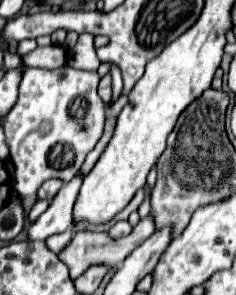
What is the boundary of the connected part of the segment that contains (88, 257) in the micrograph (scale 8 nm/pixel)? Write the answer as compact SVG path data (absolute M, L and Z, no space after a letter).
M152 216L140 220L128 236L118 240L112 240L106 232L80 232L80 236L74 236L68 248L60 254L60 260L68 264L72 278L82 276L82 272L94 264L116 268L138 244L142 244L152 234Z

